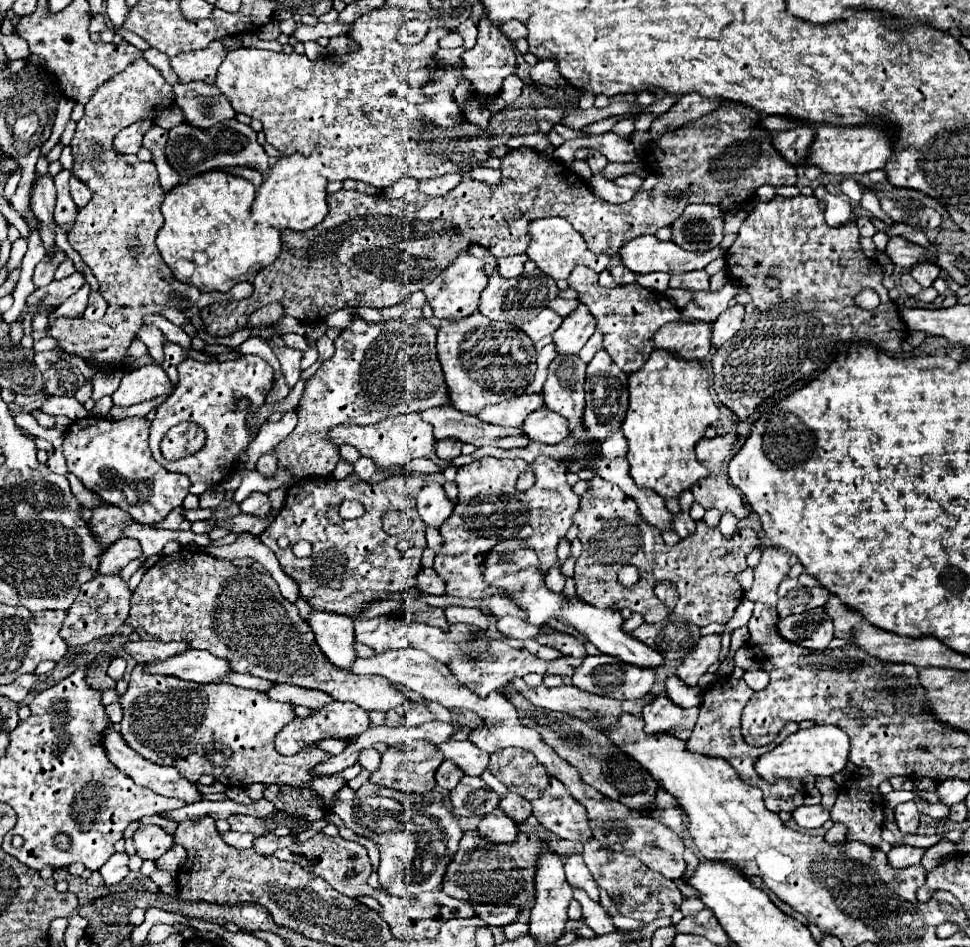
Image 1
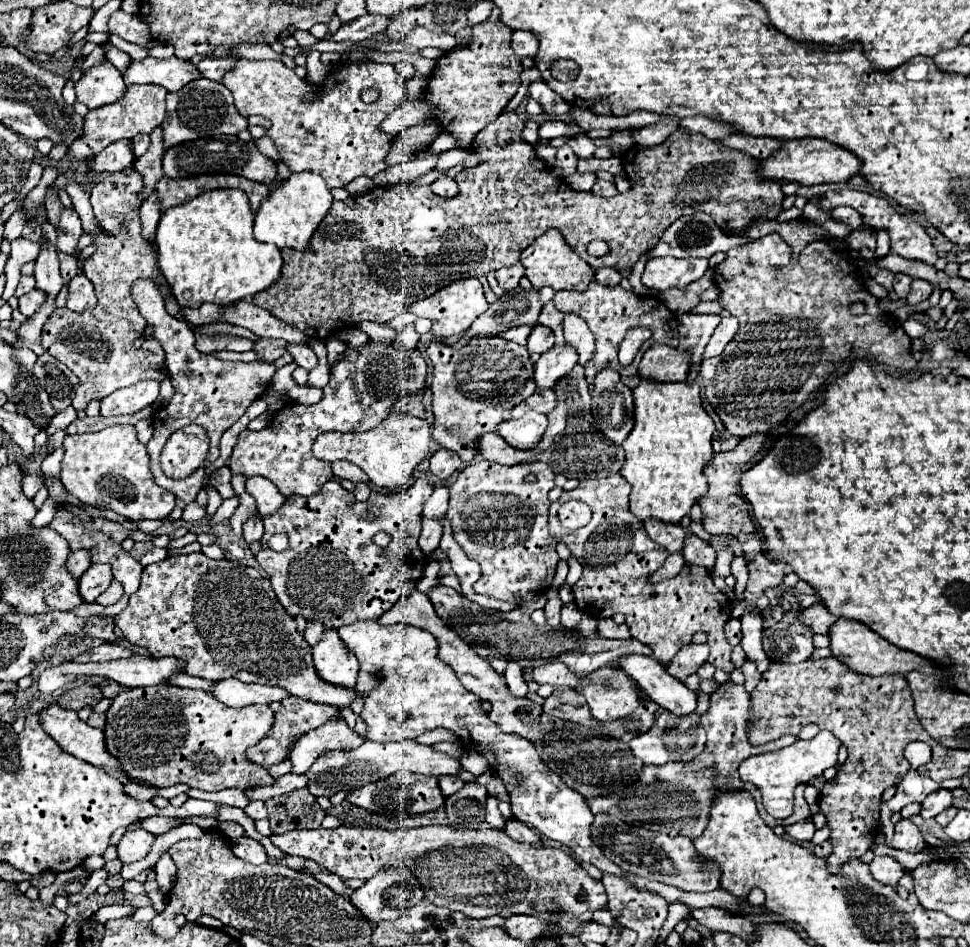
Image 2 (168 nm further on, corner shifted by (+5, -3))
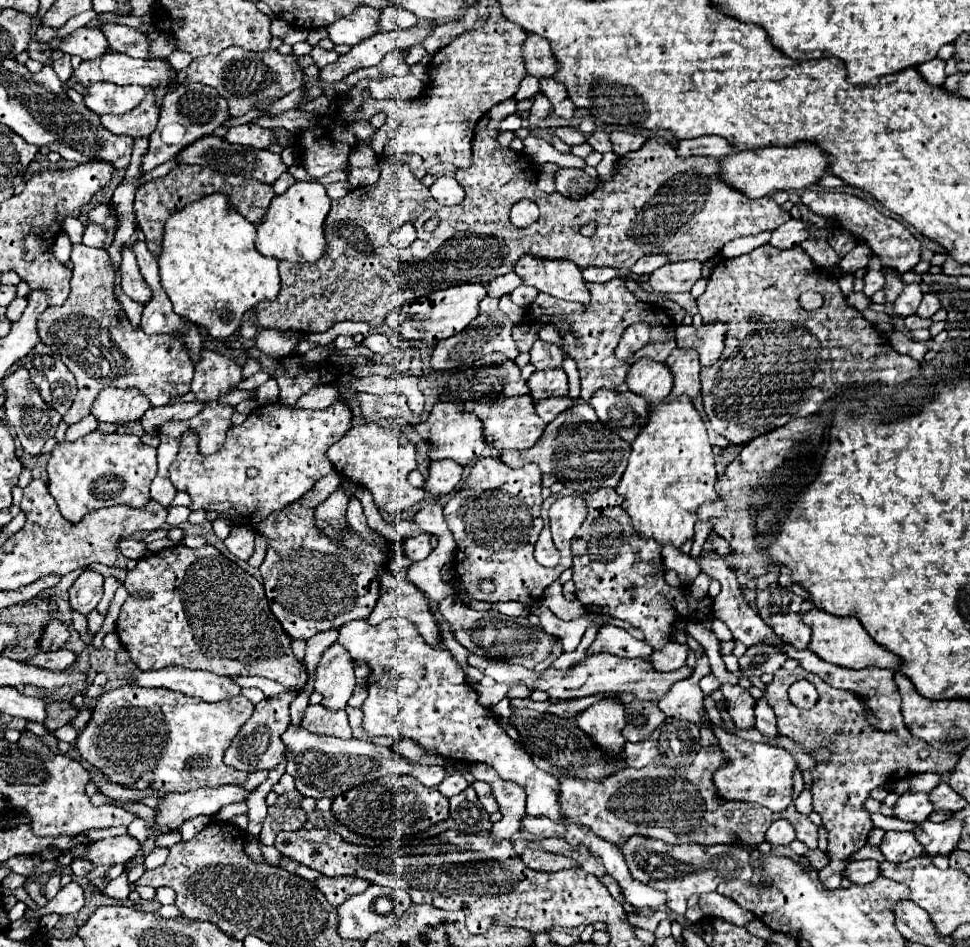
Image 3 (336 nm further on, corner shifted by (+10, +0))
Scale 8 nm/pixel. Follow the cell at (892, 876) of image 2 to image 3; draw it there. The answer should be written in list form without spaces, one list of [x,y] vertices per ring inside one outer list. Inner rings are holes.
[[[862,859],[862,861],[850,861],[846,871],[844,871],[844,877],[848,877],[852,883],[870,883],[878,877],[878,861],[872,861],[872,859]]]

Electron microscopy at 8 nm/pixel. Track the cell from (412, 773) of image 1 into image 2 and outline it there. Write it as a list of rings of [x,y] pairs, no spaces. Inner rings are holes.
[[[395,774],[395,776],[389,776],[385,780],[379,780],[379,782],[363,786],[359,790],[349,792],[347,802],[351,802],[353,806],[357,806],[361,810],[377,814],[377,816],[403,820],[403,818],[409,818],[409,816],[415,816],[415,814],[439,810],[445,804],[445,796],[439,790],[437,778],[427,778],[427,776],[421,776],[421,774]]]

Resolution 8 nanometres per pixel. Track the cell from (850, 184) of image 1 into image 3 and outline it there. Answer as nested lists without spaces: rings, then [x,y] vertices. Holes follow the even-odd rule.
[[[804,191],[802,193],[802,203],[808,205],[808,209],[816,215],[824,215],[834,219],[838,225],[846,227],[854,237],[858,237],[860,241],[868,241],[874,255],[878,255],[882,259],[882,267],[892,267],[898,273],[910,271],[920,263],[920,241],[896,219],[882,215],[880,211],[876,211],[874,205],[870,205],[868,201],[850,195],[850,193],[832,193],[832,191]]]

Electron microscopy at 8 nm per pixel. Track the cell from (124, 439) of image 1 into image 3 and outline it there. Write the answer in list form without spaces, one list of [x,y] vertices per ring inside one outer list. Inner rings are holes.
[[[92,431],[78,441],[58,443],[48,461],[48,489],[56,499],[60,513],[76,523],[86,513],[112,507],[112,505],[128,505],[128,507],[146,507],[150,503],[150,483],[156,475],[156,449],[144,445],[140,437],[128,433],[102,433]]]

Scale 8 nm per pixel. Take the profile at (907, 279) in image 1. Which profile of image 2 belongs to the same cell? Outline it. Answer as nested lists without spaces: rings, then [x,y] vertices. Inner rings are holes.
[[[895,274],[895,296],[905,300],[907,294],[909,294],[909,284],[911,284],[911,276],[907,274]]]

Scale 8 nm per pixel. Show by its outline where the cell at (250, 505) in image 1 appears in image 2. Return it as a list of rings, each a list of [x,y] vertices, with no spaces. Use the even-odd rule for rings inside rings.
[[[253,518],[253,520],[247,520],[243,524],[243,540],[247,544],[253,544],[253,542],[259,542],[263,536],[263,524],[261,524],[261,518]]]

